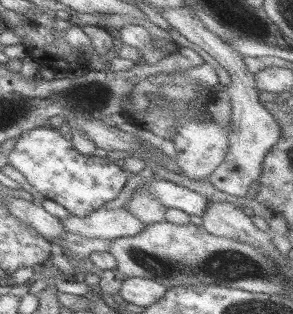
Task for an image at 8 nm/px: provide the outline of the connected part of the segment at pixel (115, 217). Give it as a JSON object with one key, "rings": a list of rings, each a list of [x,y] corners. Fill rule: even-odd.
{"rings":[[[126,207],[113,210],[98,208],[83,218],[69,216],[66,219],[61,219],[61,223],[66,233],[108,242],[138,235],[146,226],[136,219],[136,216],[132,215]]]}

